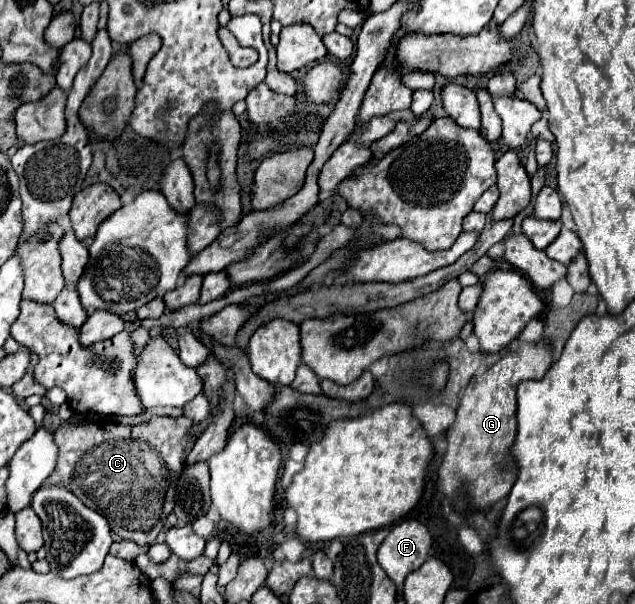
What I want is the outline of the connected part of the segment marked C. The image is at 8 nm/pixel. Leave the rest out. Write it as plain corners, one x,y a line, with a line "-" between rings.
153,417
141,425
121,425
109,419
101,423
63,423
55,431
55,443
59,445
59,459
53,475
43,483
43,487
61,485
77,495
89,509
101,513
115,535
121,539
135,541
137,545
149,547
165,519
175,507
175,487
179,483
181,471
185,467
185,449
195,433
195,423
189,417

